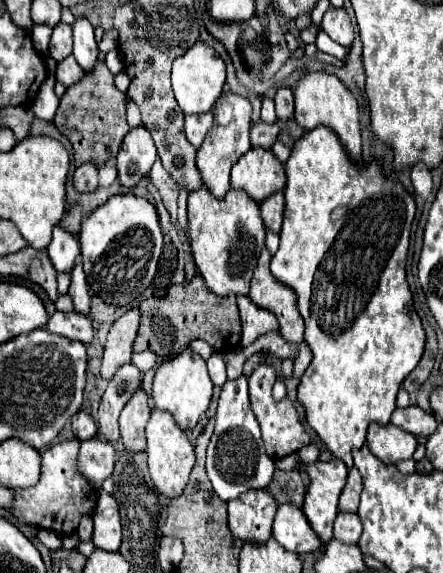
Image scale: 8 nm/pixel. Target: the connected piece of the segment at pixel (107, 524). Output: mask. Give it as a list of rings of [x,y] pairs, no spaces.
[[[98,491],[92,543],[102,551],[118,551],[122,543],[122,523],[118,513],[118,503],[106,491]]]

